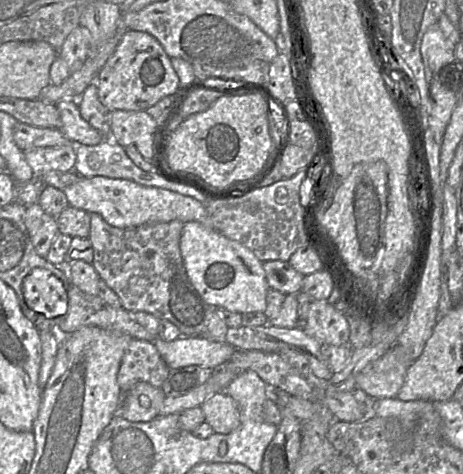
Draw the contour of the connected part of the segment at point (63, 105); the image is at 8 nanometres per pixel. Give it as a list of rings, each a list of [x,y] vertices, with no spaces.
[[[61,100],[55,105],[60,114],[60,130],[74,145],[94,146],[105,139],[81,117],[76,100]]]

